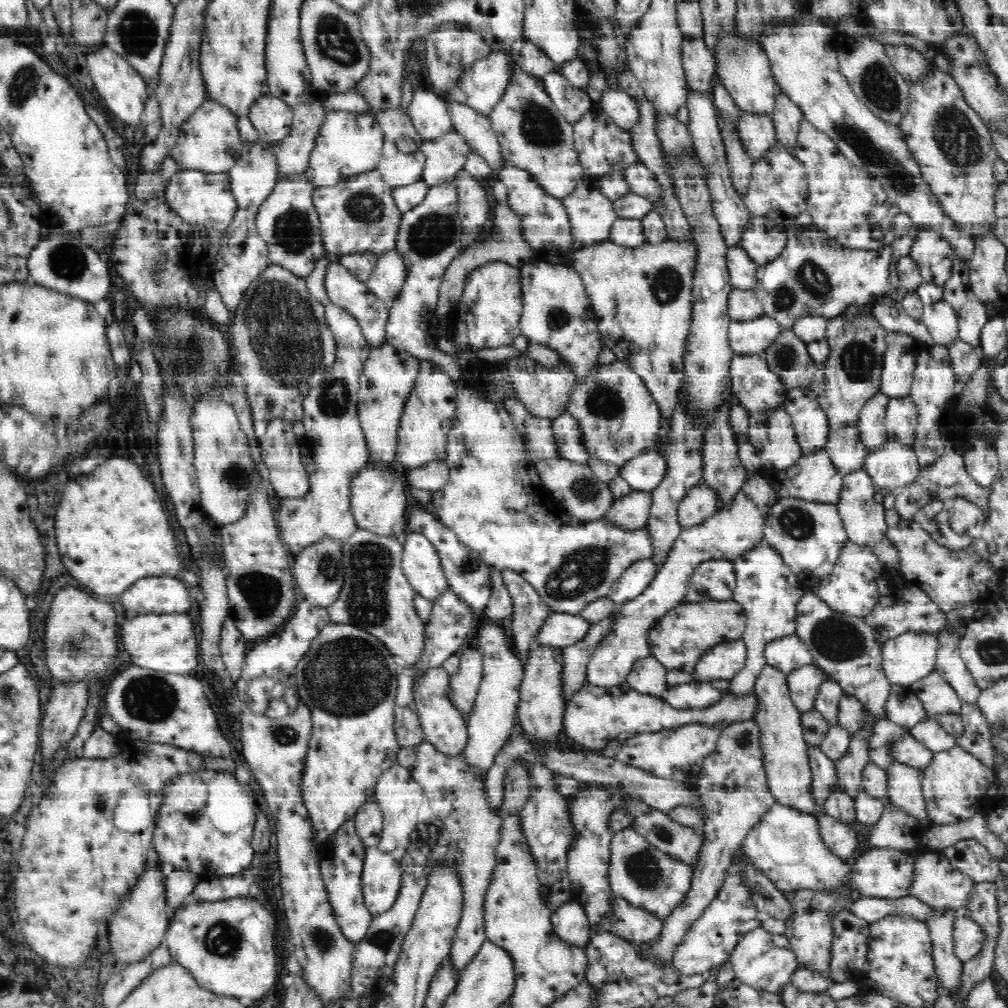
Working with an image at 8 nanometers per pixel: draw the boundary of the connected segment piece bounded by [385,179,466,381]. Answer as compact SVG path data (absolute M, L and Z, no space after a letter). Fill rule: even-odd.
M456 180L442 181L435 187L429 187L426 199L420 205L412 208L412 211L403 214L397 234L395 250L398 251L401 258L404 259L405 268L407 269L407 278L400 294L390 301L385 332L387 344L394 346L396 349L408 352L410 355L418 357L420 360L430 361L432 365L440 367L442 371L450 375L455 381L463 376L462 368L457 363L455 355L445 354L437 349L439 333L434 318L434 312L437 307L442 280L448 266L450 266L454 258L466 250L461 242L463 230L458 217L458 202Z

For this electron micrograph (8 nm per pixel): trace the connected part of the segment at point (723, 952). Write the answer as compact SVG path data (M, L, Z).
M741 851L733 855L733 860L728 870L722 888L713 898L702 916L694 921L694 924L687 930L683 942L679 944L675 955L671 960L672 966L681 974L694 976L704 974L703 972L717 968L728 962L737 942L747 931L758 928L761 923L758 920L758 910L752 902L751 890L743 885L741 874L743 873L743 858Z

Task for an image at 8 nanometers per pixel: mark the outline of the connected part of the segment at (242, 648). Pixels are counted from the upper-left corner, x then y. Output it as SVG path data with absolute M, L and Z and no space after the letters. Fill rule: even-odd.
M228 616L224 619L218 643L225 669L228 670L232 681L236 682L240 679L250 643L245 640L242 633L236 628L235 622Z

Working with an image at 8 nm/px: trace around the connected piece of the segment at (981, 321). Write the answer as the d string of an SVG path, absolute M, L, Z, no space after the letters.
M954 258L952 276L943 288L943 300L950 303L958 315L958 339L980 347L981 332L992 311L972 291L969 276L969 261Z

